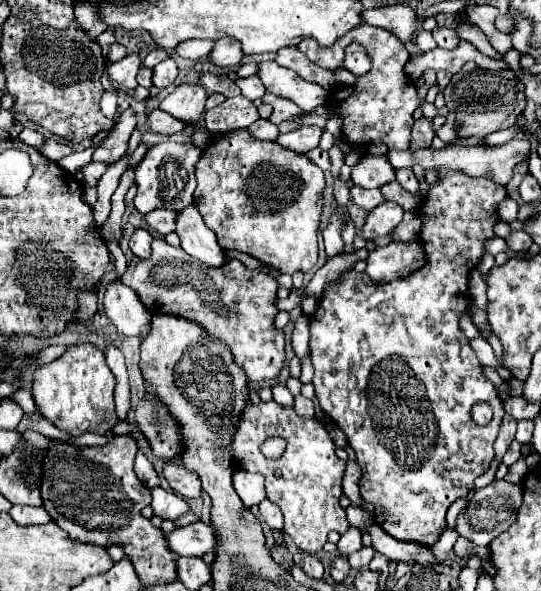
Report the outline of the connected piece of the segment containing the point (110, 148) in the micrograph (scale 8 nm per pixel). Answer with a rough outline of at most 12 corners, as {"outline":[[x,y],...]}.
{"outline":[[133,110],[121,112],[91,160],[121,160],[137,126]]}

